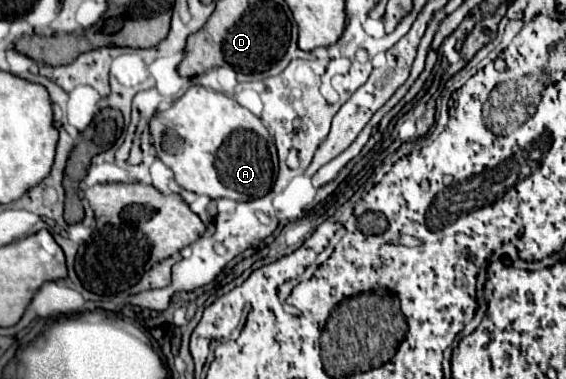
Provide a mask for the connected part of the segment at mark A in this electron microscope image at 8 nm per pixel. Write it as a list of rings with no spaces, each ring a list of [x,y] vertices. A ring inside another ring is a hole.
[[[192,86],[168,110],[154,114],[150,134],[158,158],[174,172],[184,190],[210,198],[254,200],[268,194],[274,184],[278,156],[268,128],[226,94]]]

